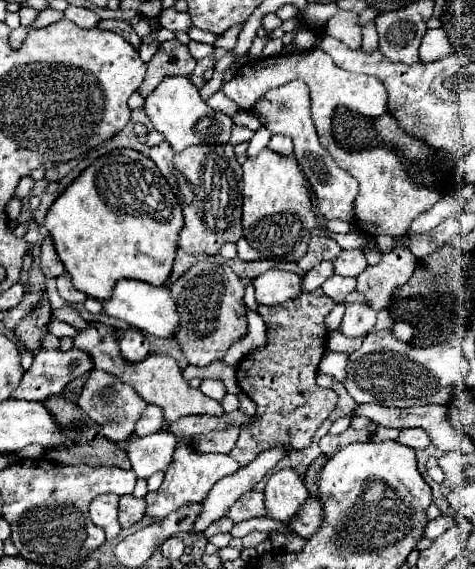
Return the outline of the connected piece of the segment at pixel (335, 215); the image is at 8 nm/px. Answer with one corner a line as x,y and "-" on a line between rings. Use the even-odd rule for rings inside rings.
291,81
279,89
273,89
263,97
263,101
259,101
247,113
255,115
261,121
261,125
265,125
271,133
283,133
293,139
295,159
299,161
299,165
317,197
319,213
325,219
341,219
341,221
349,221
349,223
355,221
355,197
359,193
357,179
351,177
345,169
341,169
331,159
331,155
321,147
313,119
311,119
311,111
309,111
307,85
303,81

